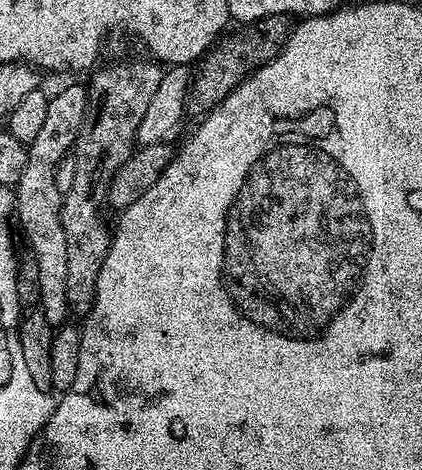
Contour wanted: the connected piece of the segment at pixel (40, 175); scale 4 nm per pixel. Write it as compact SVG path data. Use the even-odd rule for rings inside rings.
M74 83L71 87L62 87L48 98L48 117L44 121L36 141L26 148L27 160L24 173L16 186L16 223L22 226L26 239L30 242L29 254L36 261L40 272L40 310L51 327L57 329L67 322L68 304L66 286L68 285L68 241L64 237L64 221L60 221L62 197L56 189L56 169L62 158L71 154L80 125L84 125L86 112L86 87Z

